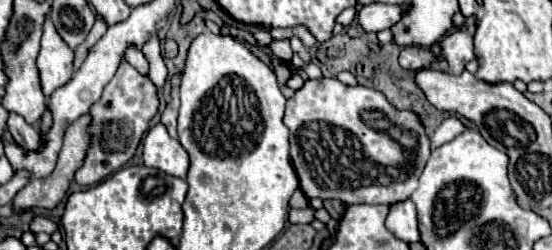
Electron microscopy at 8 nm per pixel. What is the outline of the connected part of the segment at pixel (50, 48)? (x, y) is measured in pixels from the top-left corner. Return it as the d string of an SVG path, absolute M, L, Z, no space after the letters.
M49 18L43 26L37 68L41 74L43 94L53 94L53 90L65 86L73 78L73 52L61 40Z

